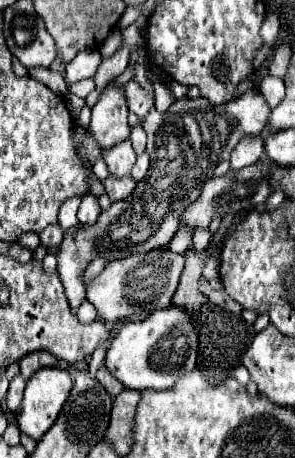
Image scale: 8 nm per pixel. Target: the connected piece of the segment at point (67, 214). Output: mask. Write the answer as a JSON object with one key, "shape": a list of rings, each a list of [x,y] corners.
{"shape":[[[74,198],[74,200],[66,200],[60,208],[60,214],[58,214],[58,224],[62,230],[68,230],[68,228],[74,228],[78,224],[78,218],[76,218],[76,210],[78,210],[78,204],[80,204],[80,198]]]}

